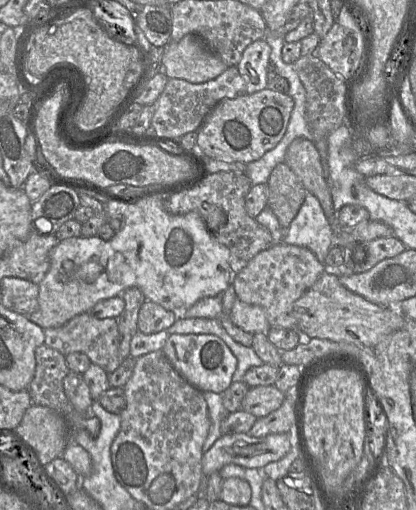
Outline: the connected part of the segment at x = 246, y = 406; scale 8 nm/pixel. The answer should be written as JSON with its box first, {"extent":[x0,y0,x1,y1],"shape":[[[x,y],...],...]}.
{"extent":[241,385,286,419],"shape":[[[274,385],[256,386],[247,391],[241,410],[254,415],[257,419],[262,418],[276,411],[285,398],[286,395]]]}

